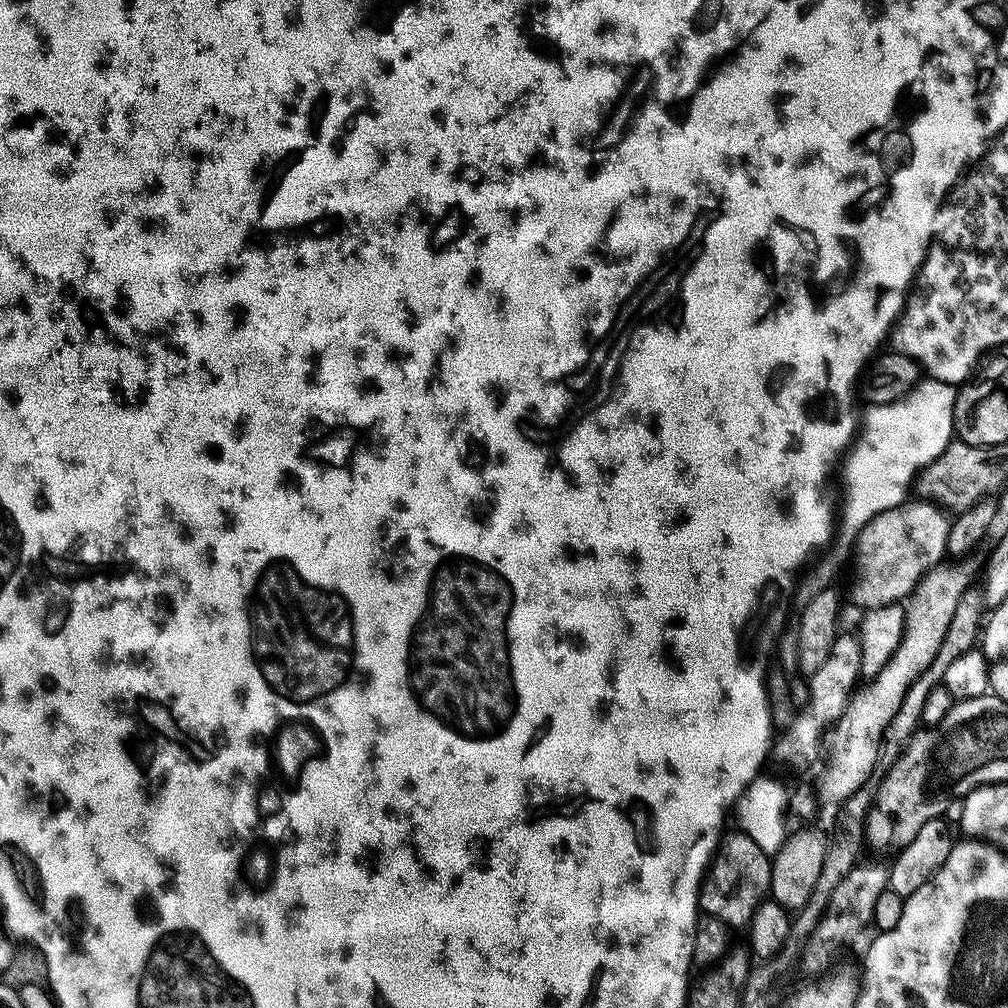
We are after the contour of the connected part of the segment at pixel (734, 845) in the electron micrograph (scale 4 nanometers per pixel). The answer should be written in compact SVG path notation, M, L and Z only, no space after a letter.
M729 831L720 841L716 855L700 885L700 911L707 916L718 918L729 929L747 929L756 910L769 899L772 890L772 862L769 855L754 842L745 832Z

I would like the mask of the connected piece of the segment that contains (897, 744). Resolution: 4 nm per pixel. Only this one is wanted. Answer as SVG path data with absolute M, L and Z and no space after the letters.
M969 590L964 592L954 610L954 618L950 618L950 626L946 630L946 636L942 638L942 644L936 657L930 662L927 670L909 686L902 700L902 706L898 706L898 714L894 714L894 718L890 718L890 722L886 726L884 742L880 750L879 763L881 765L892 765L903 751L904 745L908 743L909 737L921 727L923 707L926 706L930 692L943 681L946 668L950 666L950 662L954 662L954 658L958 658L958 654L966 654L971 648L977 647L978 637L981 635L985 623L986 605L983 591Z

